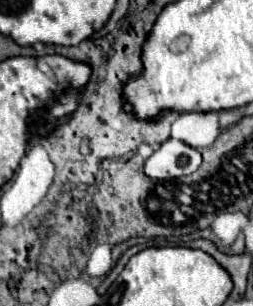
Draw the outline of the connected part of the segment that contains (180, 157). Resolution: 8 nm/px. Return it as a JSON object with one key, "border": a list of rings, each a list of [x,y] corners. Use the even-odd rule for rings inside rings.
{"border":[[[167,139],[161,147],[145,161],[145,175],[151,179],[183,177],[197,171],[201,165],[201,153],[191,145]]]}

